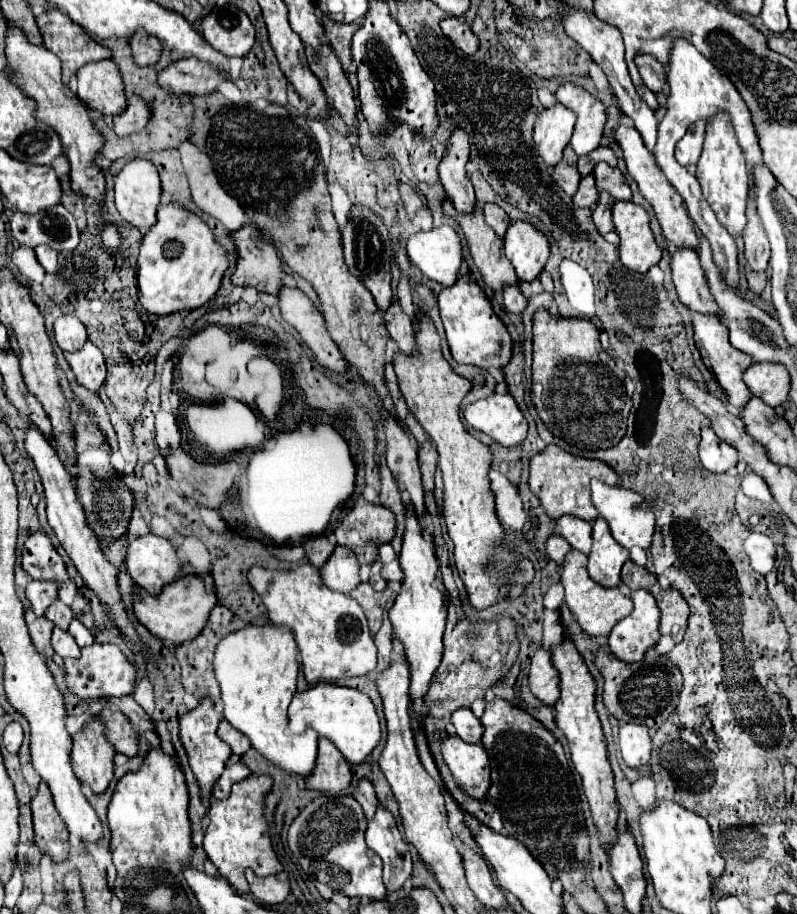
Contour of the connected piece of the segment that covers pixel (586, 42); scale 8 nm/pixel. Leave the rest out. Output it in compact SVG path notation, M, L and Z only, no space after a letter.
M563 3L563 25L565 25L565 31L571 39L575 39L587 53L589 57L603 69L603 73L607 75L609 79L609 85L613 89L613 95L617 97L617 105L619 109L629 117L633 119L635 123L635 129L641 133L643 141L645 141L645 147L649 151L655 149L655 141L657 141L657 119L653 115L653 111L647 107L647 103L637 95L637 89L635 85L631 83L631 77L629 77L629 71L627 71L627 65L625 65L625 53L623 53L623 41L621 41L621 35L615 27L599 21L593 13L583 13L583 11L577 11L573 7L569 7L567 3Z

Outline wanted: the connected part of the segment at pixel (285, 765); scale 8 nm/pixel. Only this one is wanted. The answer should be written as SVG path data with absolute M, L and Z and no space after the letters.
M247 625L241 631L227 635L215 651L215 675L221 687L225 719L249 737L251 747L263 759L297 781L305 781L315 769L319 735L313 731L303 735L289 731L287 707L295 695L297 671L297 645L293 633L283 627Z

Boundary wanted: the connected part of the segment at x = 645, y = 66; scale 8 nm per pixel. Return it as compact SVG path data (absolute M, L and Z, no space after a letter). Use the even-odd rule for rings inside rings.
M637 57L637 67L639 67L643 83L653 93L665 91L665 87L667 87L667 71L659 61L655 61L653 57Z

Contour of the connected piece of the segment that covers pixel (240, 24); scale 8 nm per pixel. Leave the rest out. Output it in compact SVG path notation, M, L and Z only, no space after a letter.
M233 5L213 7L209 15L201 19L201 33L213 49L227 57L243 57L255 43L253 23Z

